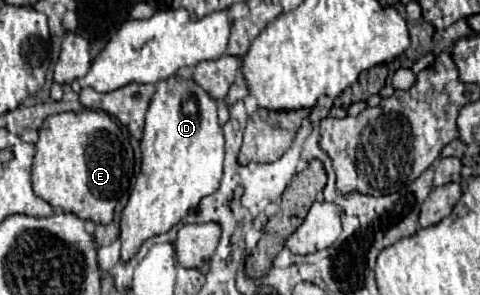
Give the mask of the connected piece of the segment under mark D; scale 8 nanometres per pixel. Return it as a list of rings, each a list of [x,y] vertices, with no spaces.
[[[179,75],[159,81],[155,97],[151,99],[147,117],[145,117],[141,153],[143,153],[141,171],[137,175],[137,183],[133,187],[129,203],[125,205],[121,213],[119,239],[121,239],[121,261],[125,263],[139,251],[139,247],[147,239],[167,233],[183,217],[187,217],[189,213],[195,213],[203,197],[213,195],[219,189],[221,177],[223,177],[225,137],[221,131],[221,125],[217,123],[217,103],[195,81],[185,81]]]

